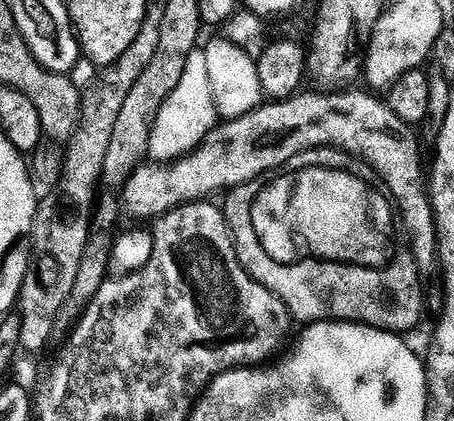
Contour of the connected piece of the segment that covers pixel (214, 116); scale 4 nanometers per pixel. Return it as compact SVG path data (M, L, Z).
M195 47L192 50L183 78L177 88L172 91L152 125L151 148L157 152L173 152L179 154L193 150L212 131L219 122L219 113L207 70L207 58L204 49Z

